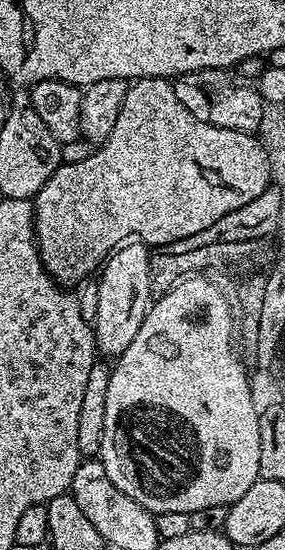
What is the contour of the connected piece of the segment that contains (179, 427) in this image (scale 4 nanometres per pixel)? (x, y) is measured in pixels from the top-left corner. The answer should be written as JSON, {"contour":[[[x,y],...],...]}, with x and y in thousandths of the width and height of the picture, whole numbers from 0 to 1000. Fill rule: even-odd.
{"contour":[[[660,504],[639,515],[568,531],[533,549],[516,565],[509,584],[495,584],[495,600],[453,635],[425,642],[400,655],[382,685],[382,716],[368,722],[368,780],[361,800],[347,811],[344,833],[368,845],[368,860],[425,896],[467,904],[509,925],[537,933],[649,933],[667,936],[691,925],[733,925],[737,922],[800,924],[853,902],[874,882],[905,875],[909,840],[916,838],[916,787],[909,785],[909,751],[888,740],[888,725],[877,722],[881,691],[874,667],[839,655],[825,640],[825,624],[811,618],[811,600],[828,600],[832,573],[811,567],[811,551],[796,536],[754,515],[737,515],[726,504]]]}

